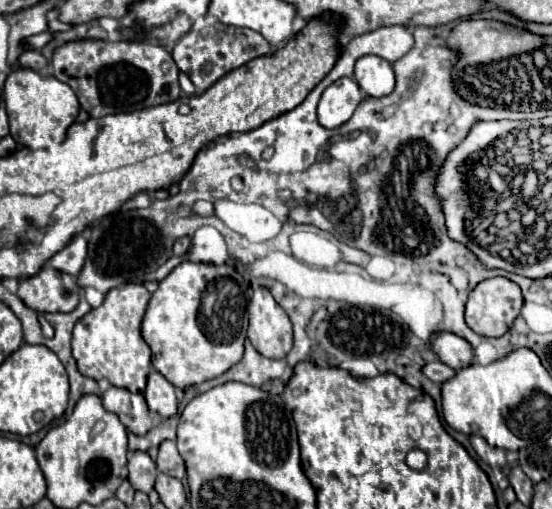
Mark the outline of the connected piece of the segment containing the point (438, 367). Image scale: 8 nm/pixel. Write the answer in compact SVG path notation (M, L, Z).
M438 360L436 362L426 362L424 368L422 368L422 372L424 372L424 376L428 376L436 384L440 384L440 382L444 382L444 380L448 380L448 378L454 376L454 368L446 366L446 364L438 362Z

